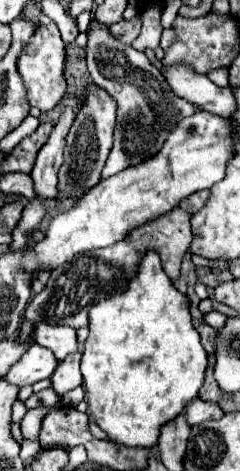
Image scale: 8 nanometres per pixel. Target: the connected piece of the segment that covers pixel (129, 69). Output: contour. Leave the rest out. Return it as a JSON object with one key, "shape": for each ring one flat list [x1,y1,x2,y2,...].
{"shape":[[92,20,90,24,86,60,94,84,104,88,118,104,114,146,108,156,106,168,102,170,102,178,110,178,124,168,140,164,142,160,154,156,166,142,170,130,174,130,182,118,190,116,194,108,186,100,172,94,164,76,150,64,144,52,118,42,112,36,110,28,106,24,98,24,98,20]]}

